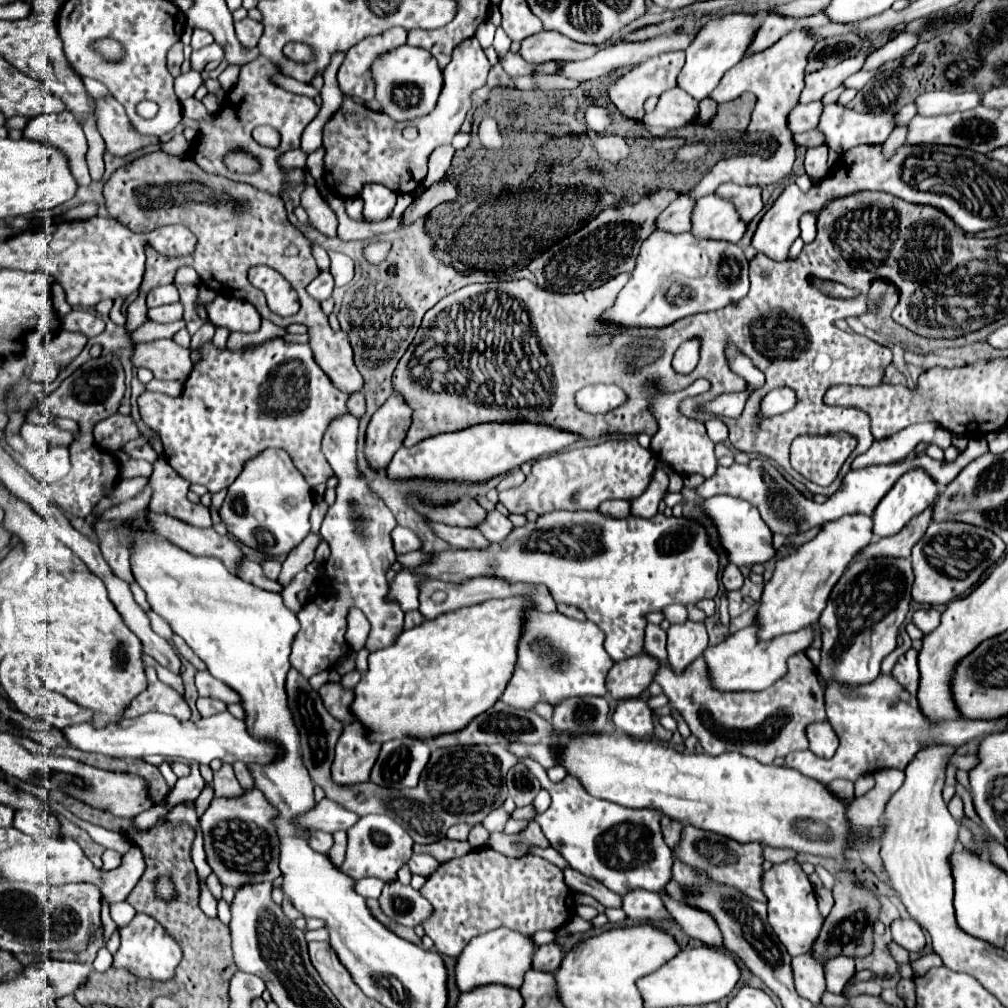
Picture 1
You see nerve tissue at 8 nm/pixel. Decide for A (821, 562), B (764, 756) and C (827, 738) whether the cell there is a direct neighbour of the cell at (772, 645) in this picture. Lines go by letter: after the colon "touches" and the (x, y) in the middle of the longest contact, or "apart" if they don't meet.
A: touches (778, 634)
B: touches (746, 690)
C: apart

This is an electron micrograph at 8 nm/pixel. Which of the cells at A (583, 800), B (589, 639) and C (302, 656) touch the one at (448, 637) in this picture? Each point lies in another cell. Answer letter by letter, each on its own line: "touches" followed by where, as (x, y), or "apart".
A: apart
B: touches (517, 651)
C: touches (389, 645)

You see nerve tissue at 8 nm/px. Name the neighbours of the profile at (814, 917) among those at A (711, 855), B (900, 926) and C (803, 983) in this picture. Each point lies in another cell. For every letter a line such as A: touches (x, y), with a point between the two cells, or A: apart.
A: touches (763, 889)
B: apart
C: touches (800, 954)

